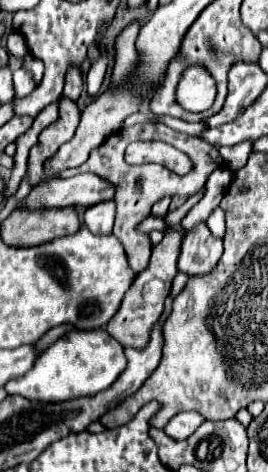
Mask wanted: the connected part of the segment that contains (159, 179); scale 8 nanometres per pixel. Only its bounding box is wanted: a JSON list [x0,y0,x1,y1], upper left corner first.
[59,124,221,274]

